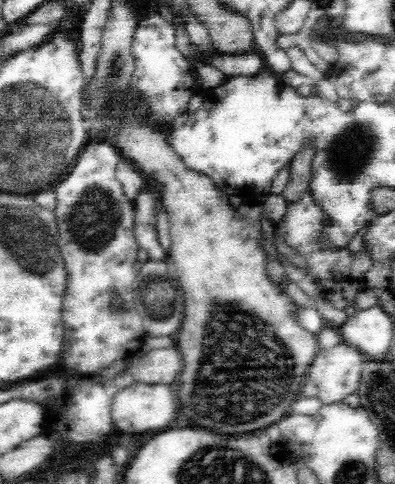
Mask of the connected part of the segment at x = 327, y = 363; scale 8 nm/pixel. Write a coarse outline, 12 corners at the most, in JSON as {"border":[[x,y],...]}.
{"border":[[340,343],[318,349],[307,379],[322,405],[360,387],[364,356]]}

